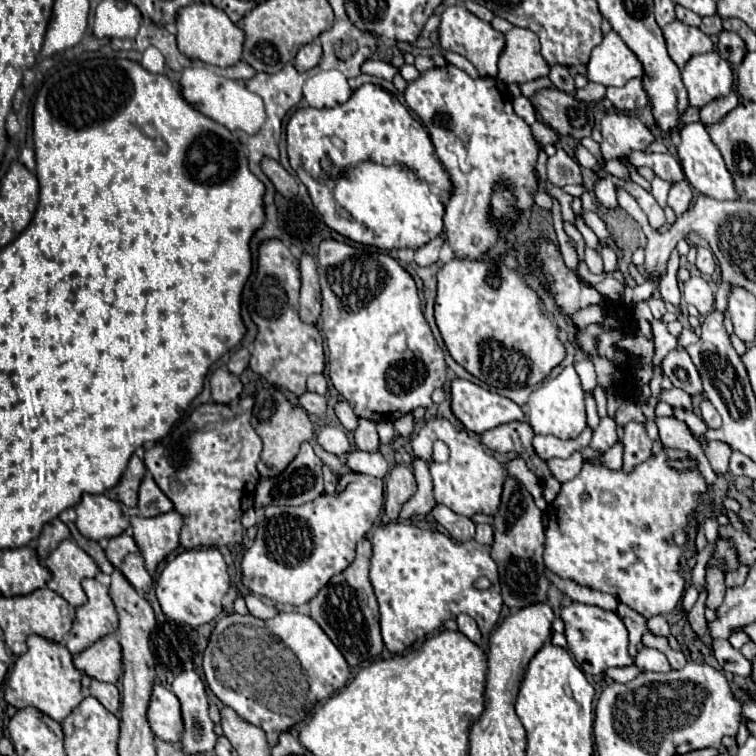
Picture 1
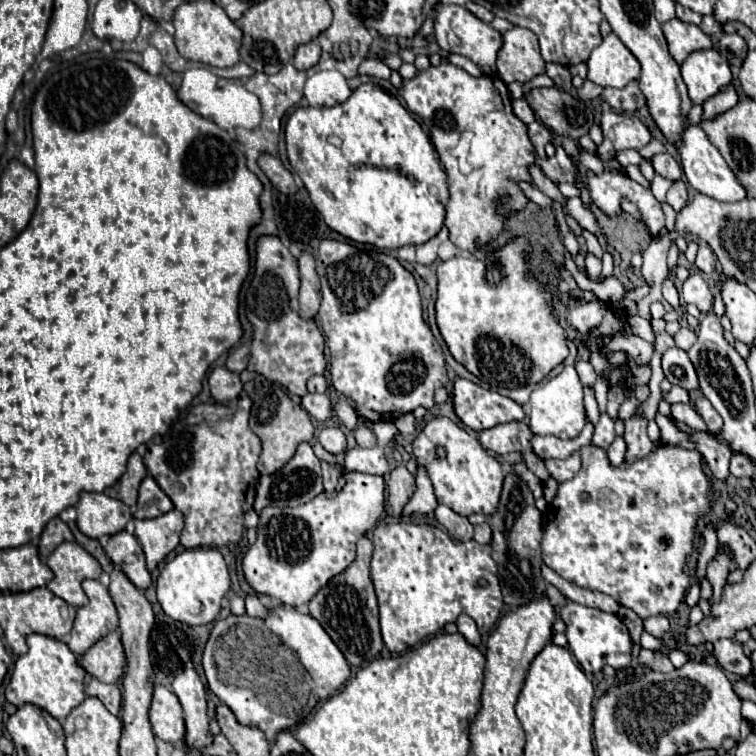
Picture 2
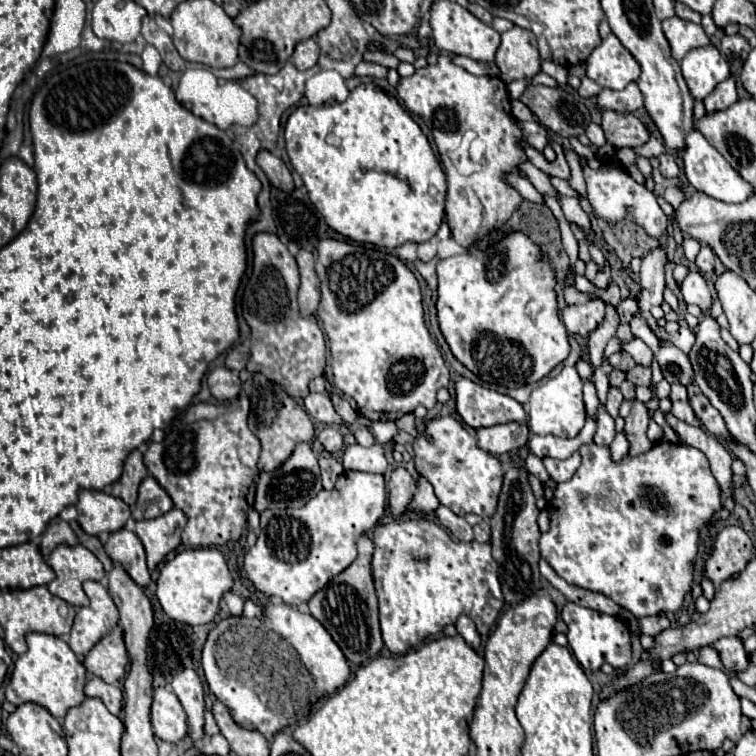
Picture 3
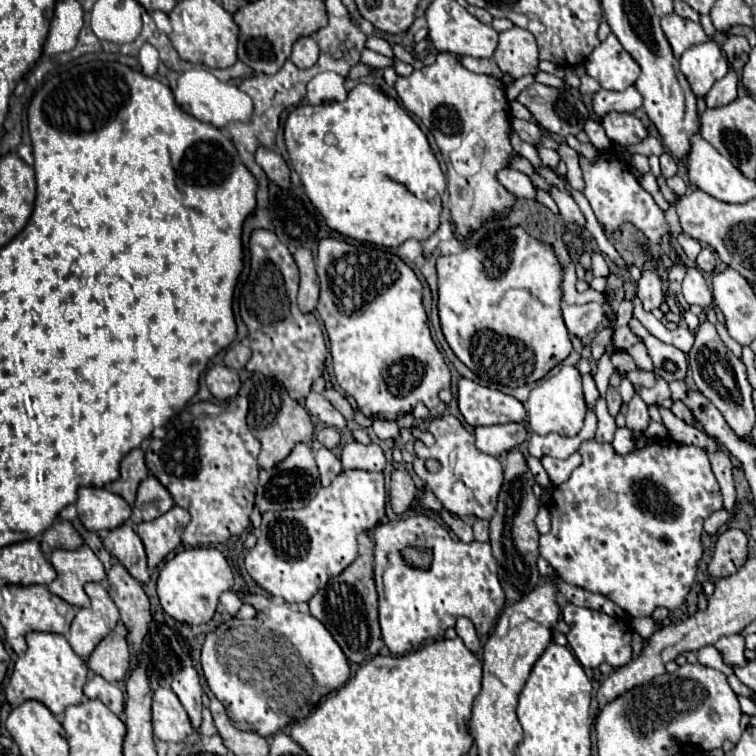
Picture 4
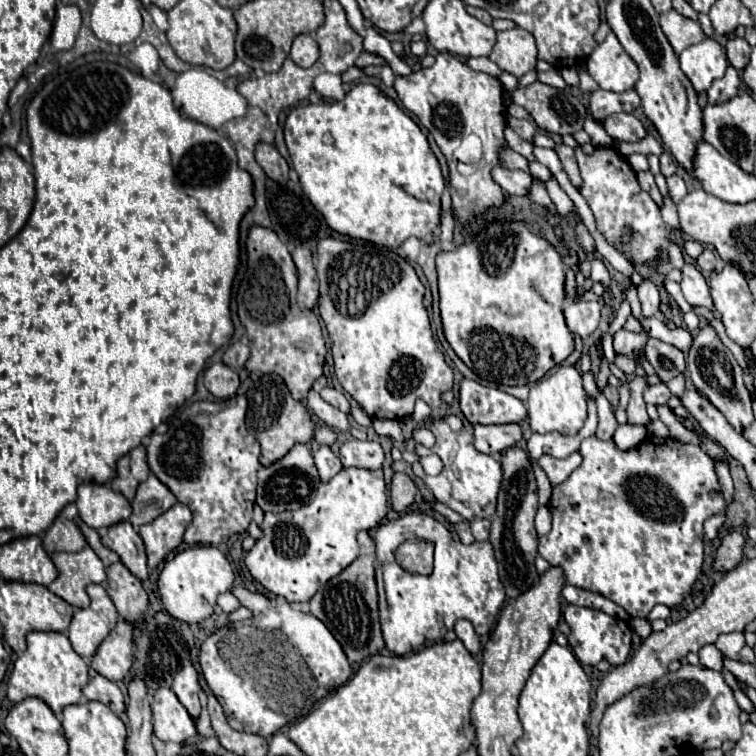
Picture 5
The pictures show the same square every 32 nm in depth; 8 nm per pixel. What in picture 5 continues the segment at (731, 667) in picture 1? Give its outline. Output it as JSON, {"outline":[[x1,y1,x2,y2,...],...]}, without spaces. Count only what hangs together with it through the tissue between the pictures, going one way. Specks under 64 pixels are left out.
{"outline":[[730,632,730,634,720,634,716,644,714,644,724,656,738,660,738,652,744,646,744,634,742,632]]}

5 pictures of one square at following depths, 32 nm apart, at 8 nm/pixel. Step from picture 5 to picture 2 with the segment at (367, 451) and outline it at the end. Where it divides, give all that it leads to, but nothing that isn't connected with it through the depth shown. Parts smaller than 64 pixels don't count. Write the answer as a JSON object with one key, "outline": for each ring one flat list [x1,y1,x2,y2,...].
{"outline":[[354,446,346,450,344,470,356,470,356,472,370,474,372,470,388,470,388,462,380,446,374,446,374,448]]}

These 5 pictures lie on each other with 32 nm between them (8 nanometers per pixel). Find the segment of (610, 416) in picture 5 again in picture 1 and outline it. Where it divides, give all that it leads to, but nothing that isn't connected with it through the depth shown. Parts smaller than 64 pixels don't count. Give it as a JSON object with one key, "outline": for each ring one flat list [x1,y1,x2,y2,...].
{"outline":[[610,416,600,418,600,424,594,430,594,436,592,436,590,446,594,446,594,450,606,452,616,440,618,440,618,436,616,436,616,422]]}

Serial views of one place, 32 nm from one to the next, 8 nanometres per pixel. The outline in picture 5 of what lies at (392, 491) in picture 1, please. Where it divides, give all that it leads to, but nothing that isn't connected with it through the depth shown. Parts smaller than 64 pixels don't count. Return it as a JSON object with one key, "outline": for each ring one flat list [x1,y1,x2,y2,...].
{"outline":[[396,472,390,482,390,504,396,512,406,512,406,508,416,498,416,484,404,472]]}

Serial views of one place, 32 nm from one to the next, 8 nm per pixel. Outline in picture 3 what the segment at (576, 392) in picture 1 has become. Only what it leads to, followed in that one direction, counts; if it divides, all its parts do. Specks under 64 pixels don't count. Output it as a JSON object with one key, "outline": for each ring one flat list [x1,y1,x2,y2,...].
{"outline":[[564,366,558,376,546,378,540,386,536,386,526,404,528,412,528,428,534,434,558,434,562,438,574,438,586,418,586,408,582,400,582,380,574,366]]}

